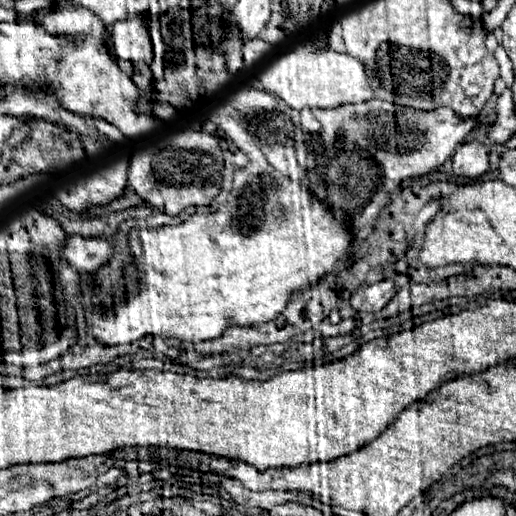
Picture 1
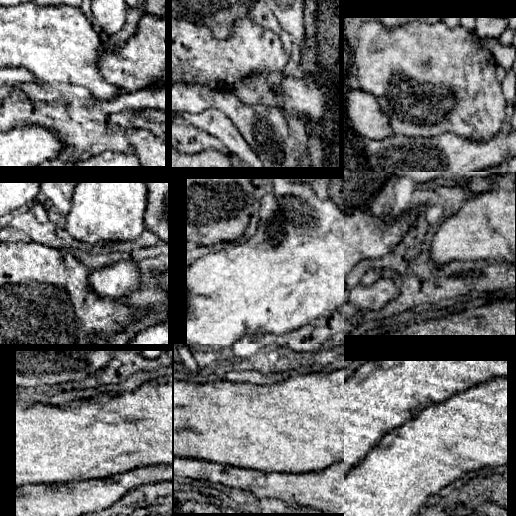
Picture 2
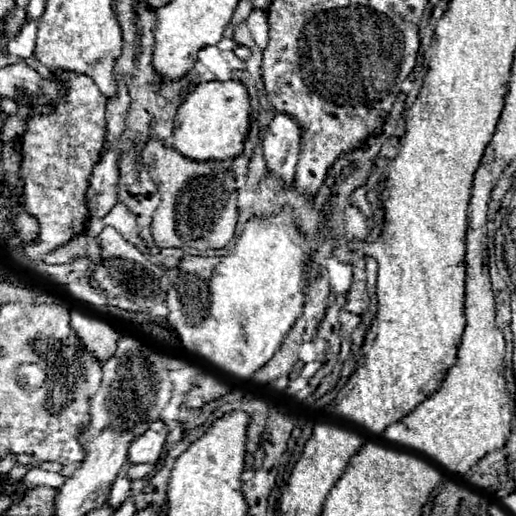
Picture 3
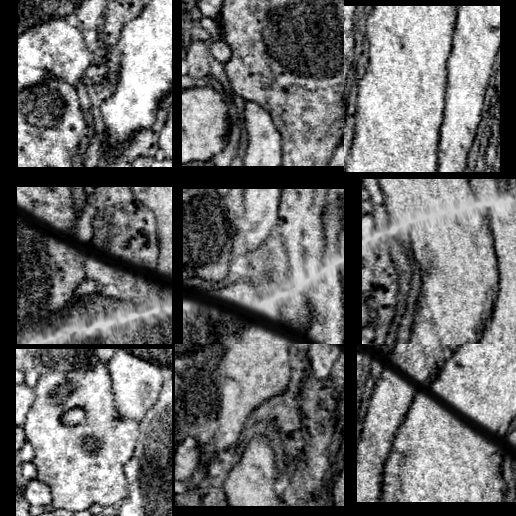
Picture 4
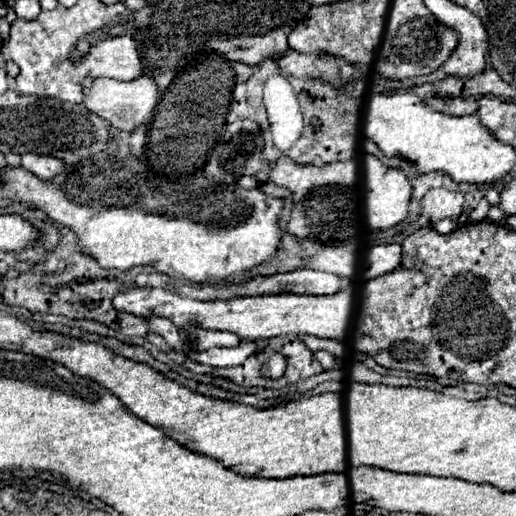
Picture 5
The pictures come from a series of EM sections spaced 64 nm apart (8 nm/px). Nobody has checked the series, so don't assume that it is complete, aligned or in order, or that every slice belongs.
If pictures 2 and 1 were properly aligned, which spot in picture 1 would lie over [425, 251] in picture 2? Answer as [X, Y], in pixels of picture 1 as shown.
[421, 251]

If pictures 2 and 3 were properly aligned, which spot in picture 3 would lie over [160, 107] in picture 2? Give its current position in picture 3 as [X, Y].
[119, 165]

